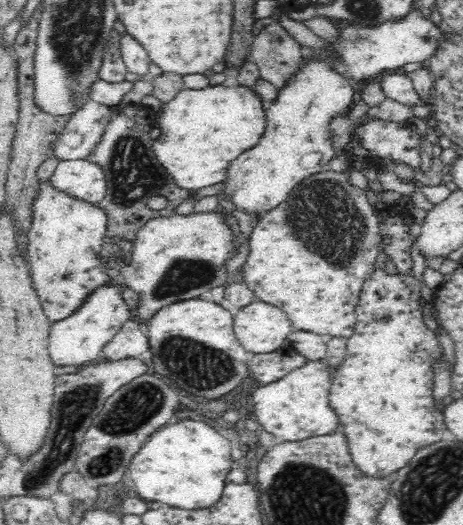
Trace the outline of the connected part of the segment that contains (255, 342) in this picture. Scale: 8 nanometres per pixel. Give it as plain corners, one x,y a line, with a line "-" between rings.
261,300
233,309
233,315
236,338
246,352
254,355
286,347
287,338
294,330
286,314

